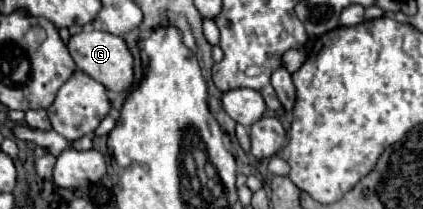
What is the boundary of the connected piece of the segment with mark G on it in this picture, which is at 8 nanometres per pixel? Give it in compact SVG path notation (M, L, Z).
M83 30L69 38L69 54L73 56L77 68L85 74L89 74L93 80L103 84L107 90L121 92L127 90L133 82L133 56L121 36L113 36L109 32L99 30Z

